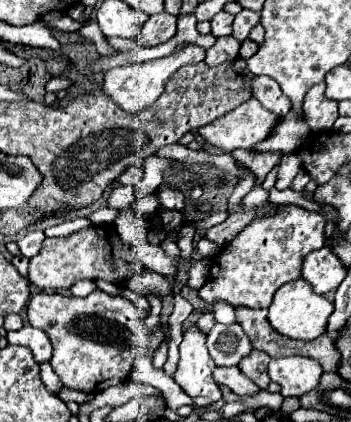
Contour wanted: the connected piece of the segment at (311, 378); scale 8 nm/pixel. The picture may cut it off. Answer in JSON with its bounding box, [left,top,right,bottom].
[268,356,322,396]

